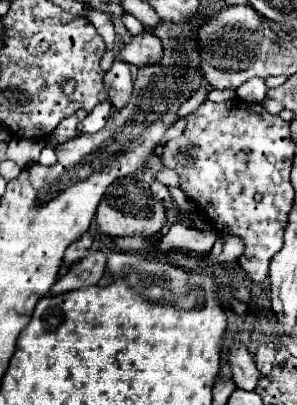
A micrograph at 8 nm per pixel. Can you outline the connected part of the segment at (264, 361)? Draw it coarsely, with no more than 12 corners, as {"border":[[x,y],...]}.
{"border":[[261,344],[255,352],[255,366],[263,376],[271,374],[277,348]]}

